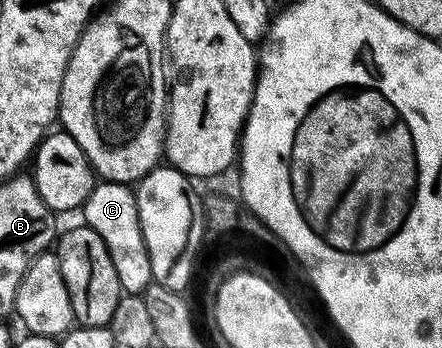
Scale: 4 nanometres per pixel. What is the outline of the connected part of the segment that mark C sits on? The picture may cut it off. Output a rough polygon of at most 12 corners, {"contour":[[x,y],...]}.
{"contour":[[99,181],[80,207],[127,295],[154,282],[137,193]]}

